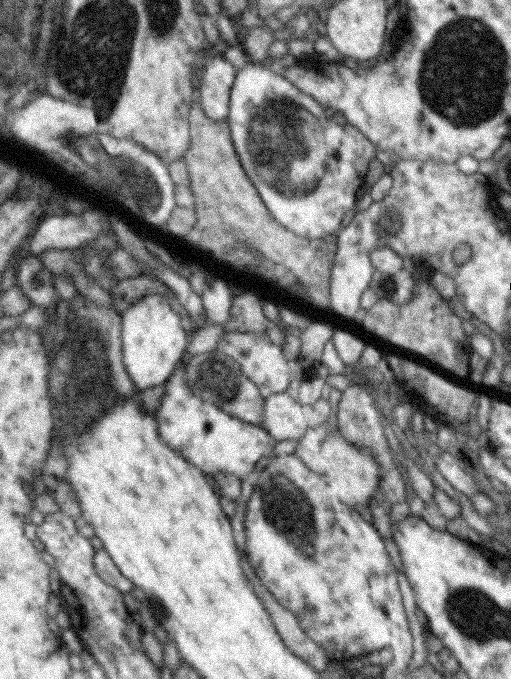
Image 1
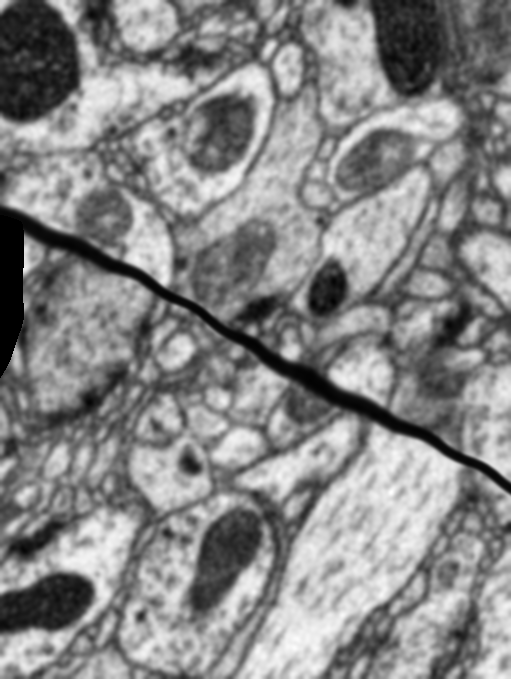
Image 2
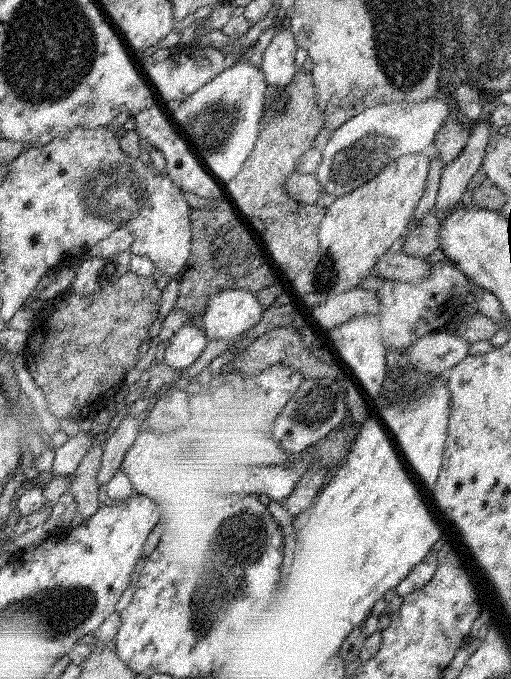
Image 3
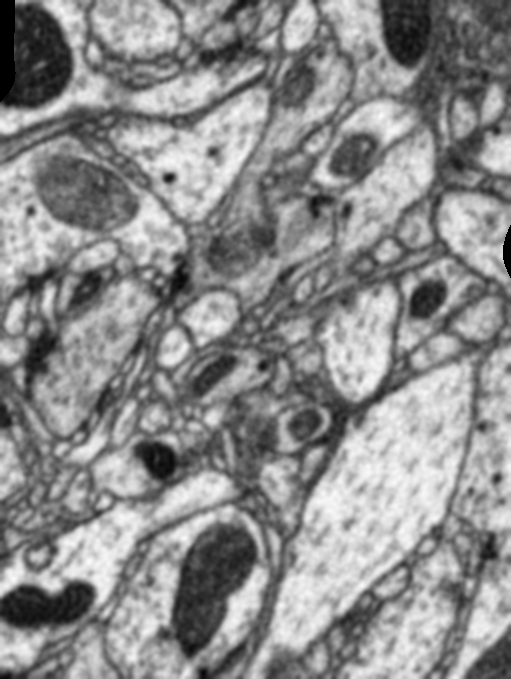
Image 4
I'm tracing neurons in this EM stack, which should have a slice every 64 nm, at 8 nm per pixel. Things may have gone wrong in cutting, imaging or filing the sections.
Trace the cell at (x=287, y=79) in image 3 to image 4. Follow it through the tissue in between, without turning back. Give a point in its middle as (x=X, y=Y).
(x=301, y=26)

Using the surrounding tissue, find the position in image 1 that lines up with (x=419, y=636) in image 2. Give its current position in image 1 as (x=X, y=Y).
(x=102, y=608)

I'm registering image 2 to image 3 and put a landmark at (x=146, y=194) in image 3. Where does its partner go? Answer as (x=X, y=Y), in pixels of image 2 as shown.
(x=129, y=214)

